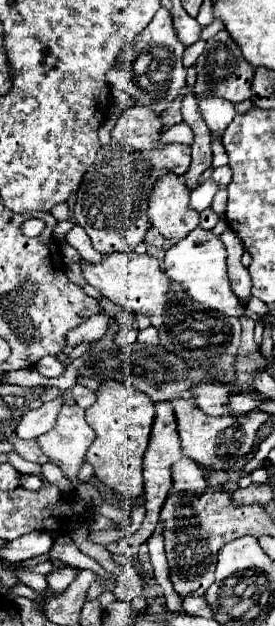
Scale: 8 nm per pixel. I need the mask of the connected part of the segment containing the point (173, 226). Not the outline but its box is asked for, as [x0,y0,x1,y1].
[148,172,198,240]

